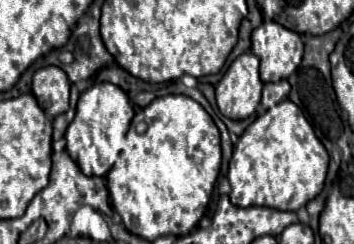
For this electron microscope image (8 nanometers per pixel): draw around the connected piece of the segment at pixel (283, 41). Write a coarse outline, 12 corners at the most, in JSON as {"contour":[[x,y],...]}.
{"contour":[[273,20],[251,34],[261,80],[279,82],[303,58],[301,36]]}

